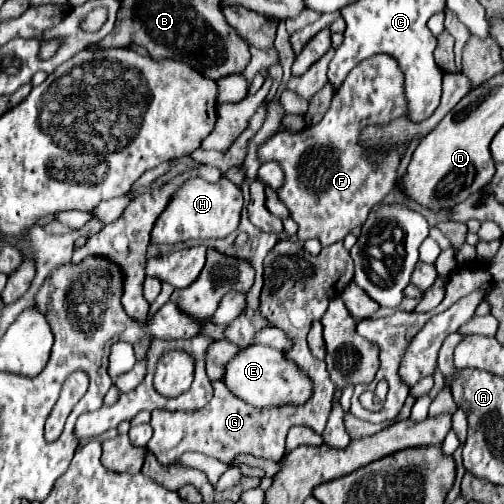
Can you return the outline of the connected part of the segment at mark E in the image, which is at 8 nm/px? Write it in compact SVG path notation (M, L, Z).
M252 344L238 352L238 356L228 364L224 384L236 394L238 398L246 400L254 408L276 408L276 406L302 406L310 400L314 388L312 380L280 350L270 346Z

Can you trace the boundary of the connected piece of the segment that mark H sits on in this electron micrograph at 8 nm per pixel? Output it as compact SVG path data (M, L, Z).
M190 178L172 196L162 216L158 216L152 230L152 242L176 244L190 238L224 238L236 232L240 224L240 212L242 212L242 190L238 186L224 178L216 184L210 184L202 178Z

